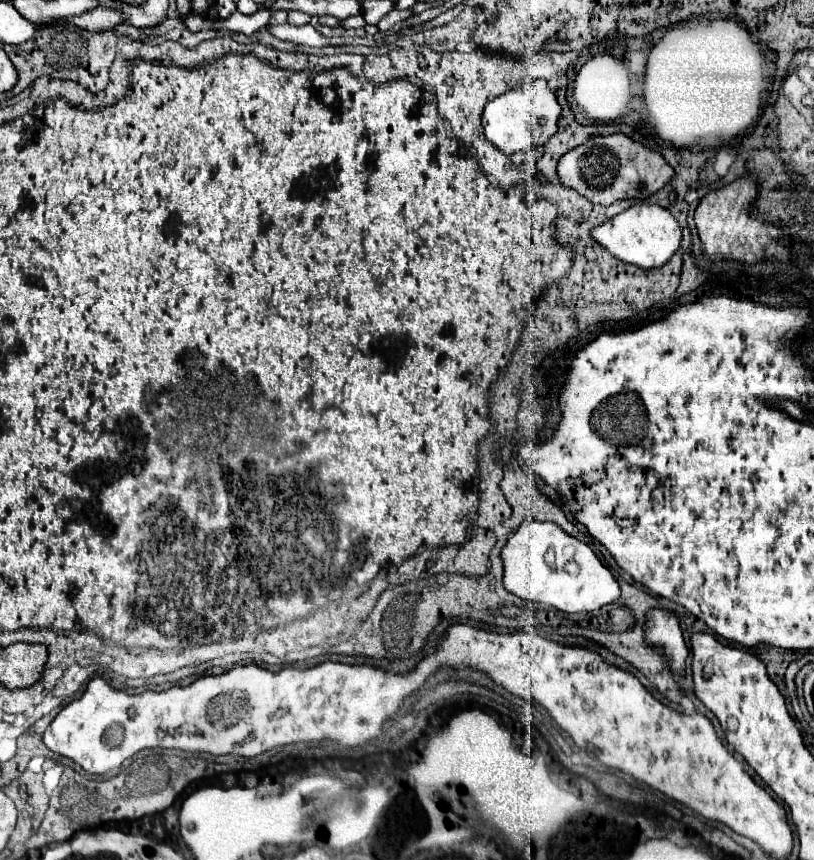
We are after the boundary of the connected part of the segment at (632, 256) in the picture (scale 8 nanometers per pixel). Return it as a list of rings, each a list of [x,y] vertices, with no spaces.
[[[635,204],[623,210],[621,214],[609,218],[601,226],[593,228],[591,238],[621,262],[633,264],[643,270],[651,270],[651,268],[661,268],[677,252],[677,248],[681,246],[681,226],[661,206]]]

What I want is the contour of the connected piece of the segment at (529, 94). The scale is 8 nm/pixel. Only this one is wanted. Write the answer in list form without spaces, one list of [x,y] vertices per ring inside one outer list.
[[[535,80],[523,88],[511,90],[487,102],[481,124],[485,130],[485,138],[499,152],[509,156],[515,152],[529,150],[531,146],[543,146],[557,132],[559,118],[561,118],[561,106],[555,94],[549,90],[545,80]]]

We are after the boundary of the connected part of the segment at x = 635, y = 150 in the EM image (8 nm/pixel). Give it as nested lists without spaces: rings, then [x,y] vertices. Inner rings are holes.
[[[625,134],[593,136],[585,144],[567,152],[559,160],[557,172],[563,184],[571,186],[581,196],[601,206],[611,206],[613,202],[625,198],[645,200],[657,190],[661,190],[673,176],[673,168],[659,152],[645,148],[639,142],[633,142]]]

